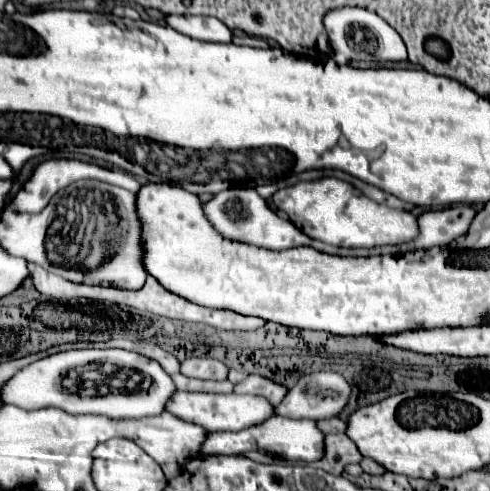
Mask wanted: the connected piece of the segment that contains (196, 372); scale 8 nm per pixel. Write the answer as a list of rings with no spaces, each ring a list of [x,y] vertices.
[[[191,357],[181,363],[181,373],[185,377],[195,379],[215,379],[223,381],[227,379],[227,367],[217,359],[203,359],[203,357]]]

